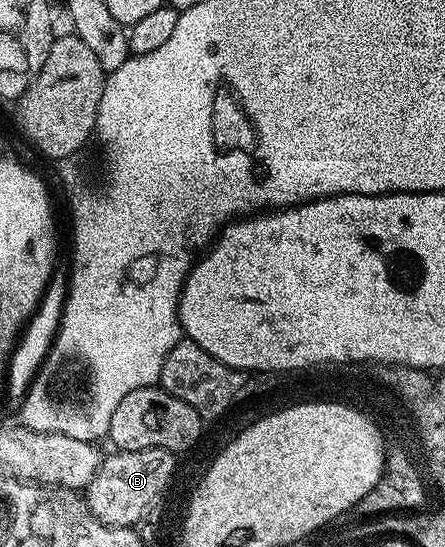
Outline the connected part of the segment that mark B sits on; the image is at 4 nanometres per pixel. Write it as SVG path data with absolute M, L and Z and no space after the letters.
M143 449L142 451L112 451L100 462L94 479L86 490L88 510L104 525L135 527L140 520L153 512L156 500L172 481L177 458L166 449Z

